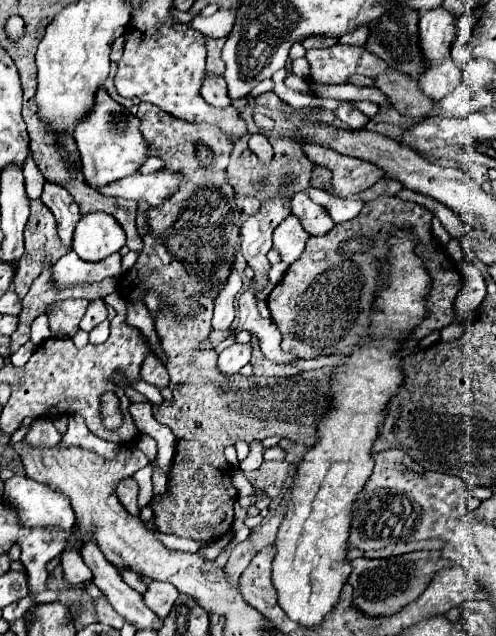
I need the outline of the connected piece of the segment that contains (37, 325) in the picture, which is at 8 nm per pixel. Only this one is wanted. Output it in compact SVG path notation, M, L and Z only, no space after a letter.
M42 314L42 316L38 316L38 318L34 320L34 324L32 324L30 342L32 342L34 346L40 346L40 344L46 342L48 338L52 338L52 334L50 334L50 328L48 328L48 318Z

